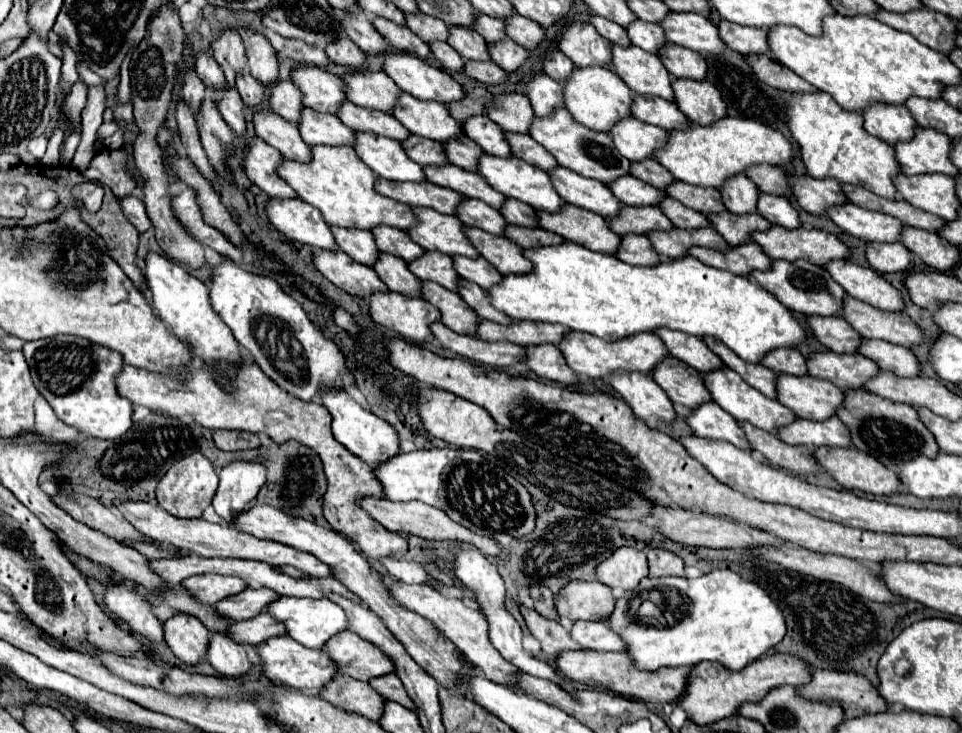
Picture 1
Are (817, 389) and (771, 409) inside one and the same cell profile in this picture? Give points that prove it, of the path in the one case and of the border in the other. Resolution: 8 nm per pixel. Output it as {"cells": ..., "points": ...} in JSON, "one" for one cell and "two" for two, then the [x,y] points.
{"cells":"two","points":[[776,399],[777,402],[780,402],[783,406],[785,406],[785,408],[791,410],[793,414],[796,414],[796,417]]}

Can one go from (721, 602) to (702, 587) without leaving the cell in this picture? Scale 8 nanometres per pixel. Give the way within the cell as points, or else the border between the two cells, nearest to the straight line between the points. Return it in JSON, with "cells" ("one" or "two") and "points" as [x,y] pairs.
{"cells":"one","points":[[709,599]]}

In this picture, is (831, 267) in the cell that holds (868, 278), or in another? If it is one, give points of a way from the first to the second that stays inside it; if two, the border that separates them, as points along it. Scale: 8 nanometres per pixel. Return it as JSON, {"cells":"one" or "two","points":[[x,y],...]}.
{"cells":"one","points":[[850,273]]}

